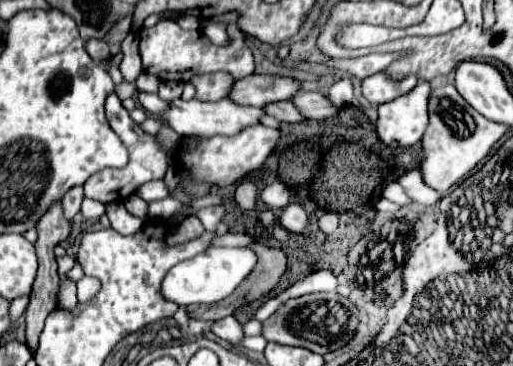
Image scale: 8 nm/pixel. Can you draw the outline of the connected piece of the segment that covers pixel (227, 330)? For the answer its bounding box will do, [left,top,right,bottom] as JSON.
[212,316,244,344]

